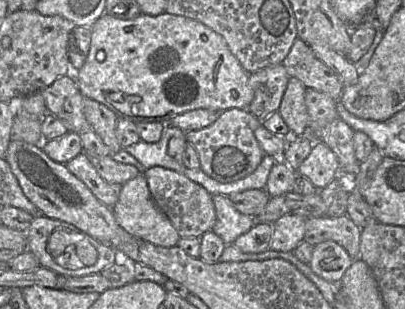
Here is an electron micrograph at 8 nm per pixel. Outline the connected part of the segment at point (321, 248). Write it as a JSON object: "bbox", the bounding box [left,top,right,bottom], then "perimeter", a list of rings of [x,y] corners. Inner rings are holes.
{"bbox":[309,240,353,284],"perimeter":[[[328,240],[314,246],[309,266],[319,277],[338,284],[352,262],[353,259],[341,245]]]}

